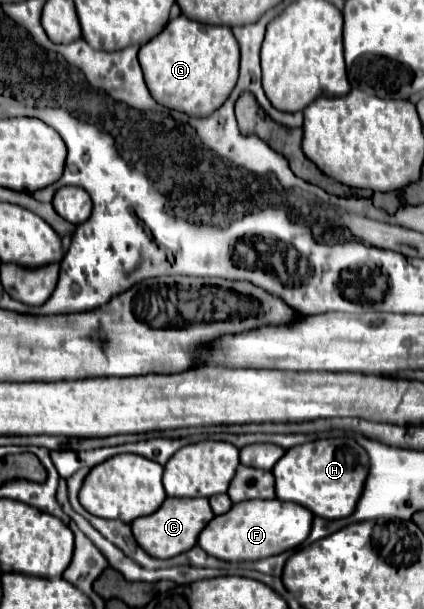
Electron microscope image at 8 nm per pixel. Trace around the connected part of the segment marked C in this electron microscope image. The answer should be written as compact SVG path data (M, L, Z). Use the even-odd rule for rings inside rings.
M166 498L164 504L150 516L142 516L138 520L134 520L132 526L132 534L136 538L136 542L154 558L174 558L186 550L190 550L196 540L198 534L202 532L202 528L210 522L210 518L214 518L214 514L210 514L210 504L208 498Z

